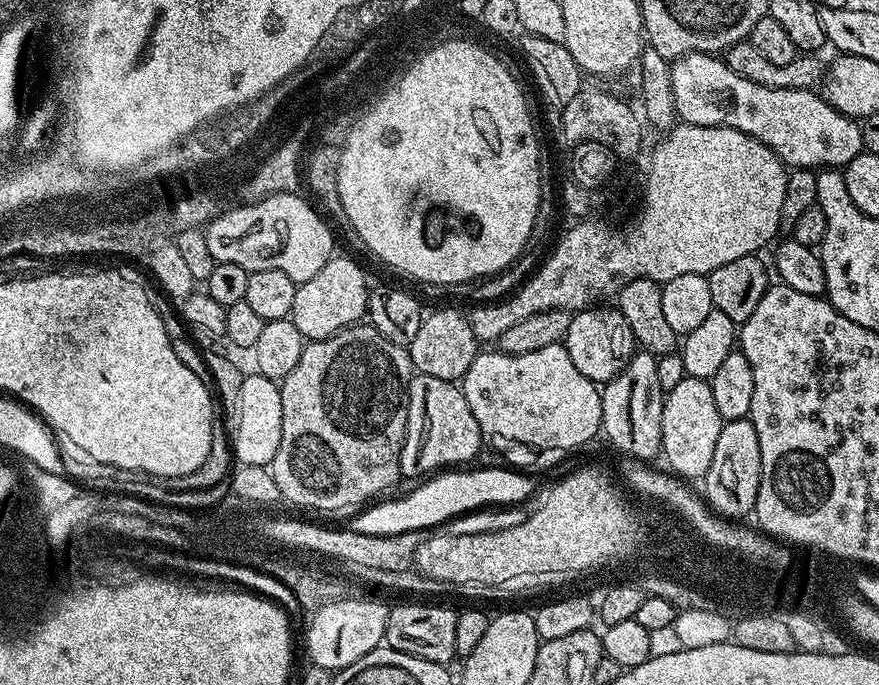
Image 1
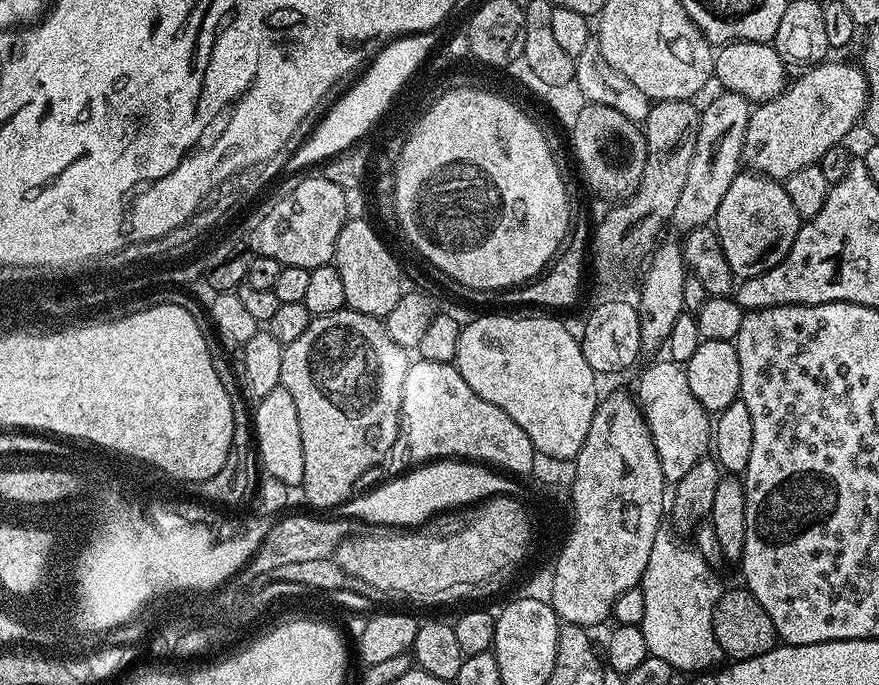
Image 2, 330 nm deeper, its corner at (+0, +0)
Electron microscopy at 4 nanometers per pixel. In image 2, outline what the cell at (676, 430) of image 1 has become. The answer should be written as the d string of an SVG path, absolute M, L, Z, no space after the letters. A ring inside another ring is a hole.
M663 359L654 361L641 374L634 395L654 438L654 446L658 450L658 462L662 462L664 479L669 485L675 486L694 467L694 462L703 460L709 455L714 424L702 402L694 398L687 371L675 360Z

